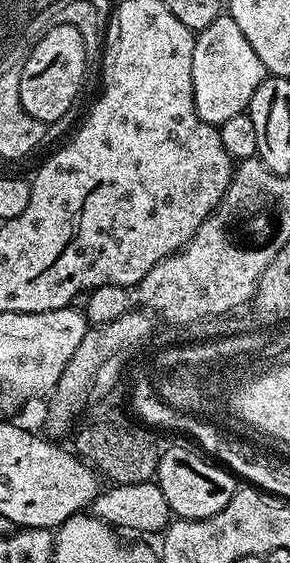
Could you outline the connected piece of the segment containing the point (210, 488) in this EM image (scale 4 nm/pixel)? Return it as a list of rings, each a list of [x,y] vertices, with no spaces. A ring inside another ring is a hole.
[[[166,446],[161,452],[155,481],[163,489],[163,497],[167,497],[167,505],[176,518],[206,519],[231,501],[239,483],[232,471],[210,461],[200,450],[189,447]]]

